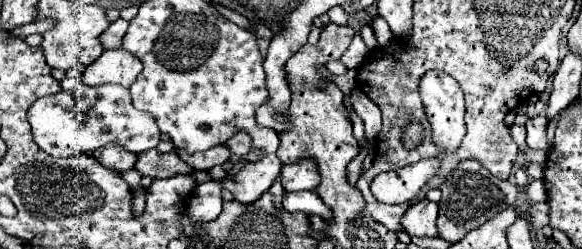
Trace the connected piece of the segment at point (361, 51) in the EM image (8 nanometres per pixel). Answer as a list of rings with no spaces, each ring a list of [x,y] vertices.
[[[356,33],[349,46],[349,50],[341,56],[341,62],[351,70],[351,68],[357,68],[365,60],[365,56],[367,56],[367,46],[361,36]]]

